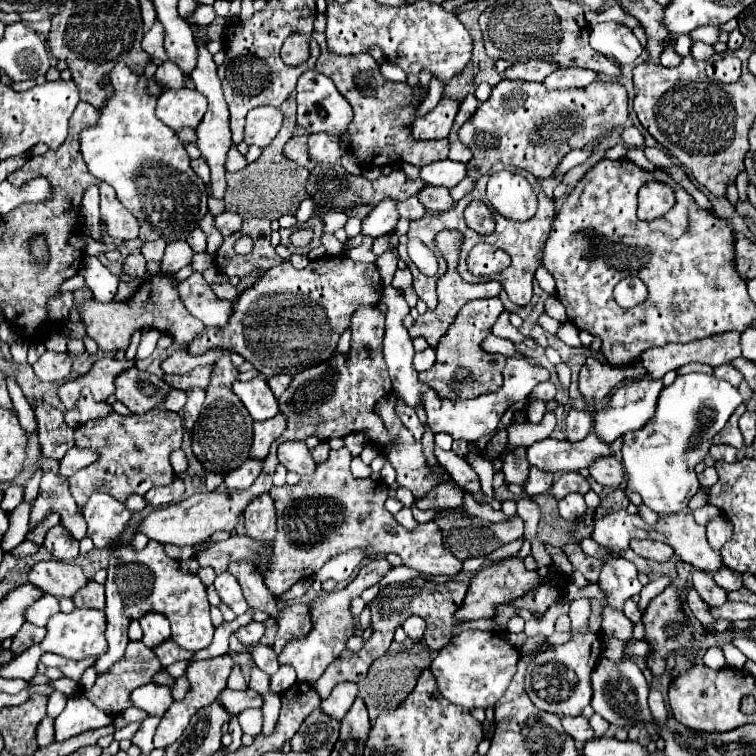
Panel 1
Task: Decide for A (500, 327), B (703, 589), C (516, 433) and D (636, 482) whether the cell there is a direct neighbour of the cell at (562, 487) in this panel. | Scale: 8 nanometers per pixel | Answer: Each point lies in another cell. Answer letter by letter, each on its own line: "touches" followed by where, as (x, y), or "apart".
A: apart
B: apart
C: apart
D: apart

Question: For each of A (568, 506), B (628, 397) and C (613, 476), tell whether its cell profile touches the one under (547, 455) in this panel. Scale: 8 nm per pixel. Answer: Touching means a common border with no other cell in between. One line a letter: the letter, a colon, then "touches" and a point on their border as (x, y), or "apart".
A: apart
B: touches (600, 438)
C: touches (599, 458)

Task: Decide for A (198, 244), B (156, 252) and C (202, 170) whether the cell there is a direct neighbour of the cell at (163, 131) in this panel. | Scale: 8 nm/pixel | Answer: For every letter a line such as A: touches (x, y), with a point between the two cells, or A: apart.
A: touches (190, 232)
B: touches (156, 239)
C: touches (197, 174)

